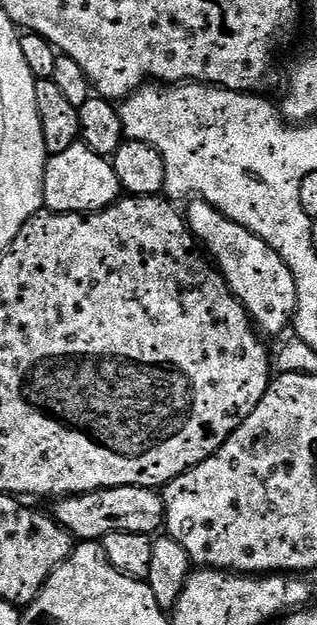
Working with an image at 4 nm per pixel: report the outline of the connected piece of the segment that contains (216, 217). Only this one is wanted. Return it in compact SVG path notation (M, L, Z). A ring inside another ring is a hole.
M193 199L188 205L189 210L186 208L183 216L189 222L189 230L221 270L230 291L249 312L254 326L262 334L288 330L297 310L297 287L295 275L291 275L287 263L283 263L283 259L279 259L279 255L271 251L259 235L247 231L247 227L239 227L239 223L227 219L218 209L211 207L211 203Z

